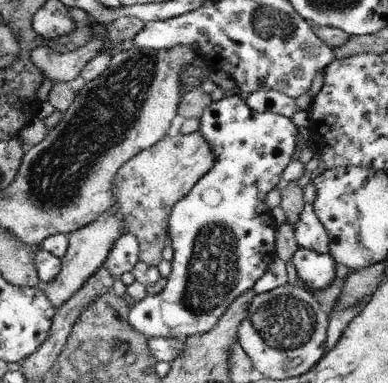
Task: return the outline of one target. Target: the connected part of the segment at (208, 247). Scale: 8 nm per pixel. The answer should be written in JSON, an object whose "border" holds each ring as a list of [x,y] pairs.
{"border":[[[235,91],[232,94],[219,100],[212,102],[203,111],[200,118],[199,132],[214,154],[214,165],[196,182],[196,185],[180,200],[170,212],[168,218],[168,241],[173,249],[173,258],[171,260],[171,272],[167,277],[166,286],[160,293],[153,296],[146,296],[142,301],[131,303],[131,310],[128,316],[130,325],[143,336],[148,338],[178,338],[188,339],[194,334],[205,334],[210,331],[219,317],[228,309],[228,306],[248,289],[252,289],[258,279],[266,273],[268,264],[276,258],[277,252],[274,246],[274,233],[276,233],[278,224],[272,217],[271,209],[266,206],[266,195],[276,188],[282,179],[282,172],[288,167],[292,161],[292,155],[296,151],[296,145],[300,142],[299,127],[297,127],[290,118],[280,114],[273,114],[272,112],[258,113],[251,110],[244,100],[244,96]]]}

